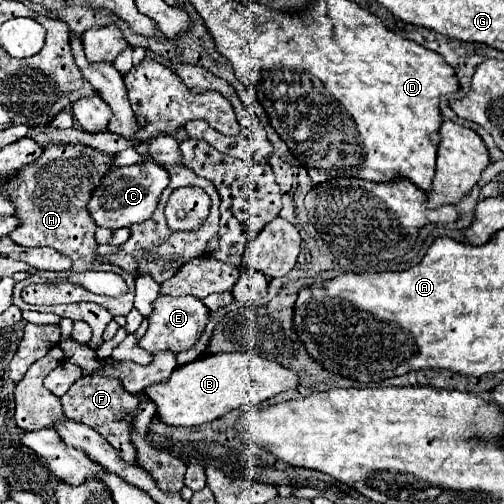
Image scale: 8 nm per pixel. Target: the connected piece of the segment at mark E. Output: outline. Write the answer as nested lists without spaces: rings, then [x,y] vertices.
[[[159,294],[153,304],[153,312],[149,316],[149,328],[147,328],[145,336],[139,340],[139,344],[151,354],[157,350],[173,350],[173,352],[187,350],[199,340],[199,336],[207,324],[207,316],[209,316],[209,310],[205,308],[203,300],[199,300],[197,296]]]

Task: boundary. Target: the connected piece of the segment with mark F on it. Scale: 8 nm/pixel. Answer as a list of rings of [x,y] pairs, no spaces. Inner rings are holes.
[[[83,376],[69,389],[67,394],[61,396],[63,412],[67,418],[83,422],[99,432],[127,464],[137,464],[135,460],[135,446],[131,442],[131,422],[139,408],[139,396],[125,390],[121,380],[117,378],[103,378],[103,376]]]

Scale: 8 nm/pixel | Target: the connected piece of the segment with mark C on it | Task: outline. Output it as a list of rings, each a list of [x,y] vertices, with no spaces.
[[[145,160],[145,162],[135,164],[135,166],[113,168],[101,180],[99,188],[91,196],[89,212],[95,220],[95,224],[105,226],[105,228],[113,228],[113,230],[145,222],[147,218],[153,216],[153,212],[157,208],[157,202],[159,202],[159,196],[167,188],[167,184],[169,184],[167,170],[161,168],[159,164],[151,162],[151,160]]]

